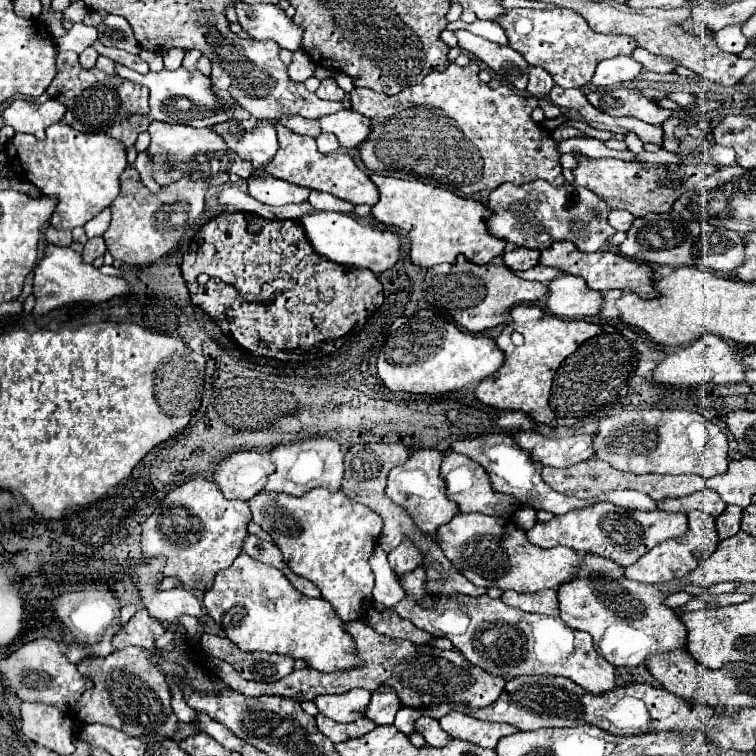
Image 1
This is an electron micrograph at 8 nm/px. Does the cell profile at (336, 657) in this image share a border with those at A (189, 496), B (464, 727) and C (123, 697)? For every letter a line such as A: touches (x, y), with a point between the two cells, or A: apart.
A: touches (222, 570)
B: apart
C: apart

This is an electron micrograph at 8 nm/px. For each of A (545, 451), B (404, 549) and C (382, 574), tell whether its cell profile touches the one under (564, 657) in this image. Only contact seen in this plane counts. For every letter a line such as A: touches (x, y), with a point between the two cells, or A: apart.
A: apart
B: touches (408, 571)
C: touches (403, 589)

